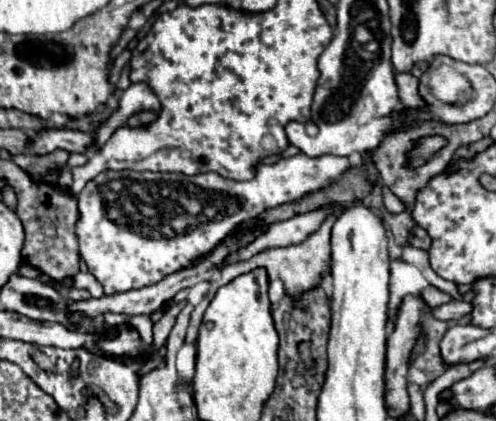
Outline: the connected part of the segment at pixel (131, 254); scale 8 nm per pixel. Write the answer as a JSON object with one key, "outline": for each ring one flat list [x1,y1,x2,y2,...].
{"outline":[[303,153,281,159,273,165,259,165,251,181,233,181,219,173,183,175,183,173,151,173,151,171,105,171,97,175,79,193,81,219,77,223,77,237,81,245,81,259,87,263,89,273,103,285,105,295,123,293,155,285,169,273,187,267,195,257,215,249,237,225,257,217,265,209,291,203,303,195,315,193,331,185,341,173,349,169,347,157,307,157]]}

